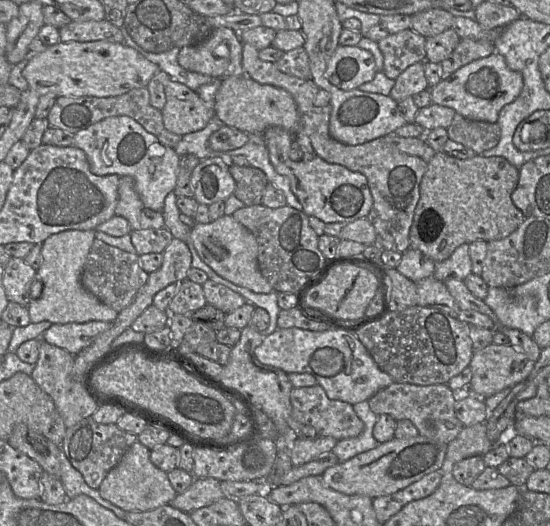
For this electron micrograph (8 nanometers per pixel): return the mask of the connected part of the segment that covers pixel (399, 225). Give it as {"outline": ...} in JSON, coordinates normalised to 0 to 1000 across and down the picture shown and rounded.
{"outline":[[[451,82],[440,86],[440,127],[444,141],[462,154],[513,167],[531,181],[544,217],[544,253],[562,260],[571,287],[582,300],[596,310],[616,312],[638,325],[653,327],[667,338],[678,376],[667,416],[684,441],[676,466],[693,477],[733,481],[742,475],[745,432],[764,376],[764,348],[776,310],[762,297],[742,295],[724,285],[711,274],[711,257],[653,276],[625,274],[604,262],[598,253],[602,202],[571,200],[571,188],[582,171],[571,154],[565,148],[545,150],[511,137],[498,120],[475,114],[471,97]]]}

